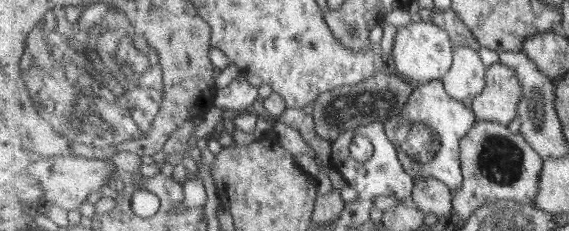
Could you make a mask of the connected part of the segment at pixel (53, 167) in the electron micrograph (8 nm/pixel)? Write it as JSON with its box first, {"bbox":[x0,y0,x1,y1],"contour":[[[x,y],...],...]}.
{"bbox":[29,155,116,209],"contour":[[[71,155],[71,159],[65,157],[51,157],[45,161],[37,161],[29,166],[29,171],[37,177],[41,183],[45,197],[49,199],[50,204],[57,205],[63,209],[76,209],[86,201],[87,195],[91,192],[109,190],[112,182],[110,179],[116,177],[116,166],[112,161],[103,161],[99,158],[83,158]]]}

